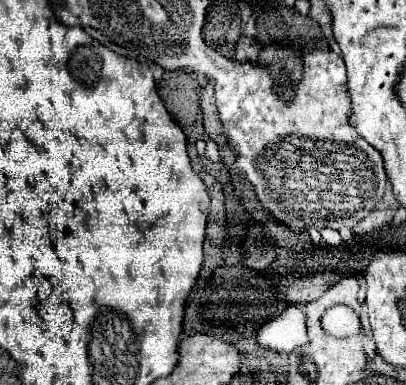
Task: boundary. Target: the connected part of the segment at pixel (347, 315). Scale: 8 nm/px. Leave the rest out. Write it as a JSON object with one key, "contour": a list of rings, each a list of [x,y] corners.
{"contour":[[[334,306],[324,314],[324,330],[328,334],[334,334],[336,338],[346,338],[350,334],[358,334],[358,330],[362,330],[358,316],[354,314],[354,310],[350,310],[348,306]]]}

